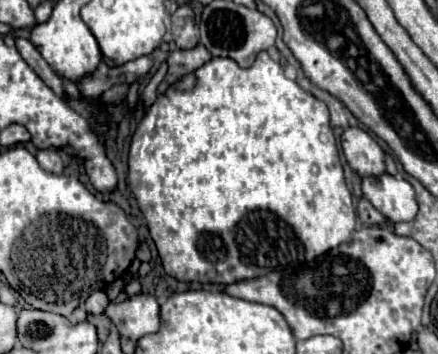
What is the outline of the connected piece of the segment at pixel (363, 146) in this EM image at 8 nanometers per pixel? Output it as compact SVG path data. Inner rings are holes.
M348 127L342 133L342 149L348 165L362 177L384 173L384 151L382 147L360 127Z

